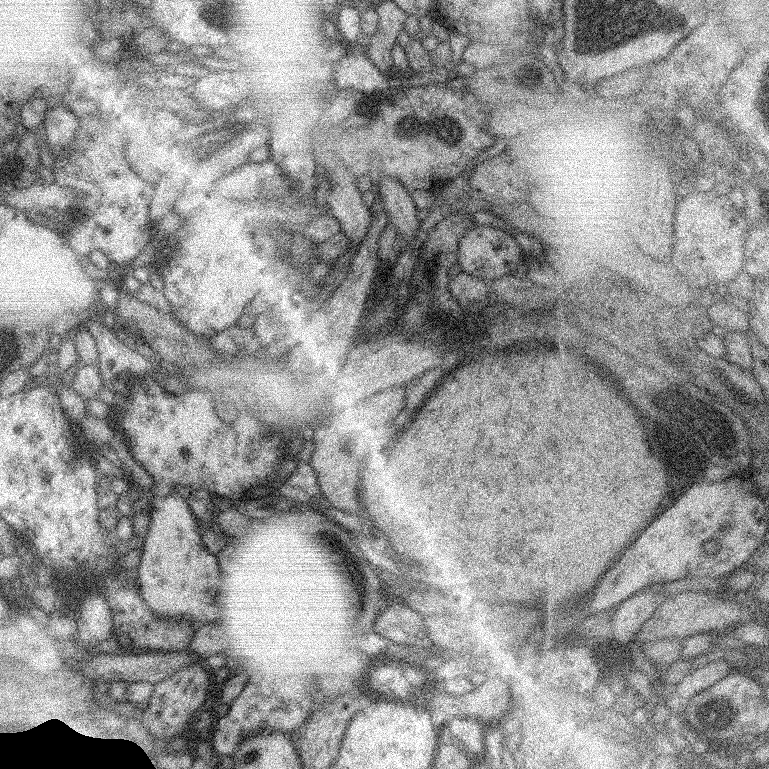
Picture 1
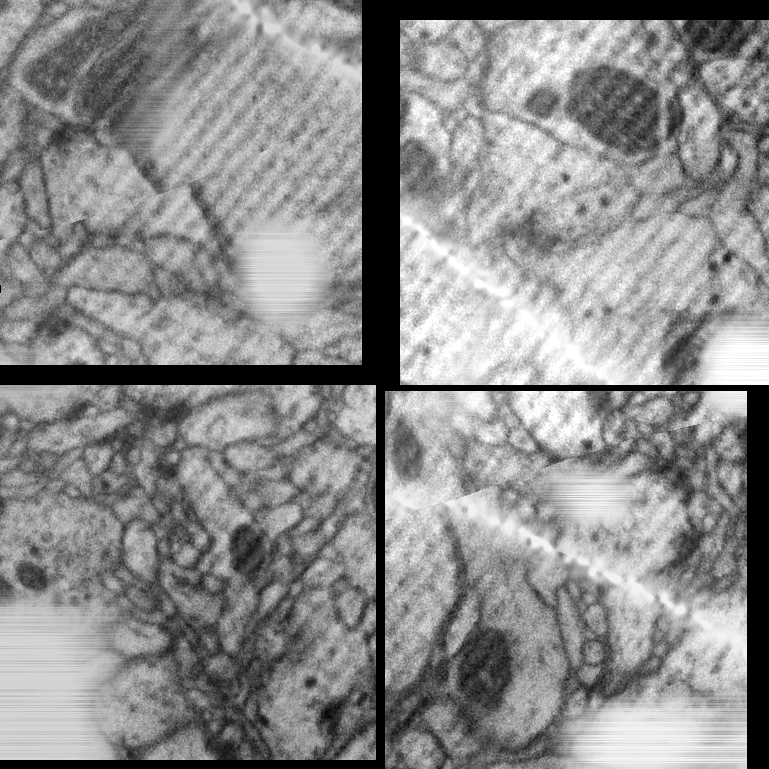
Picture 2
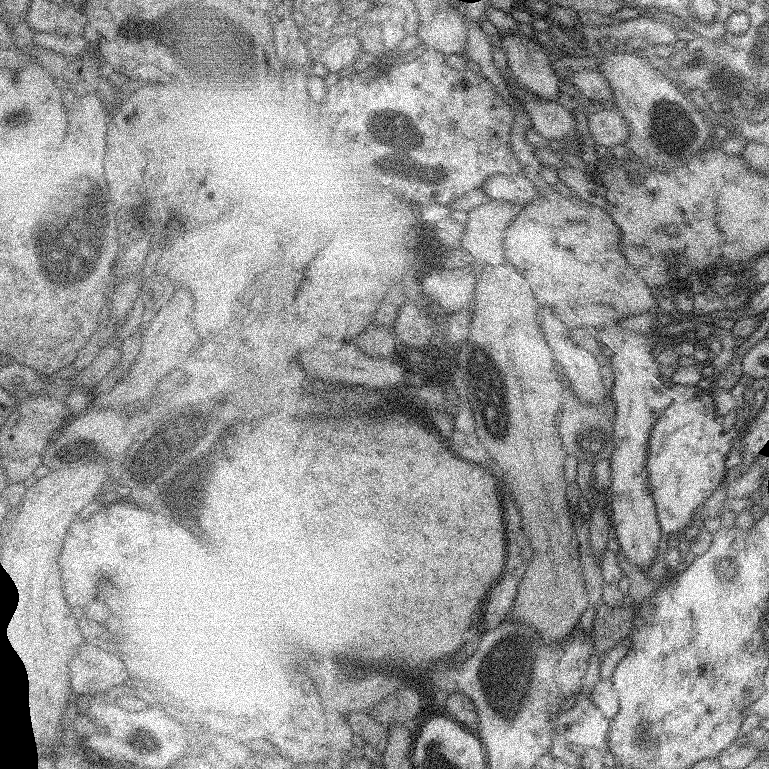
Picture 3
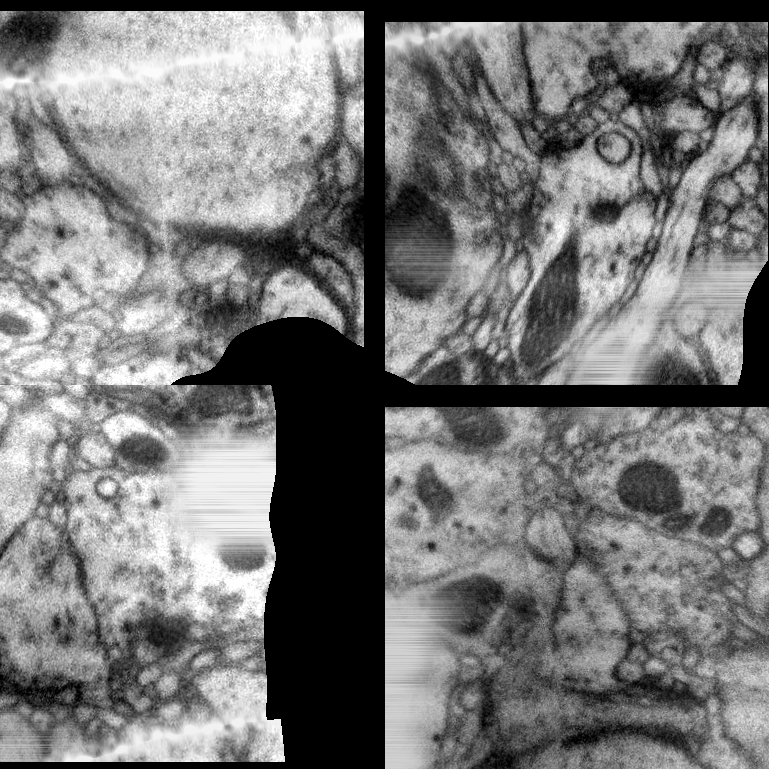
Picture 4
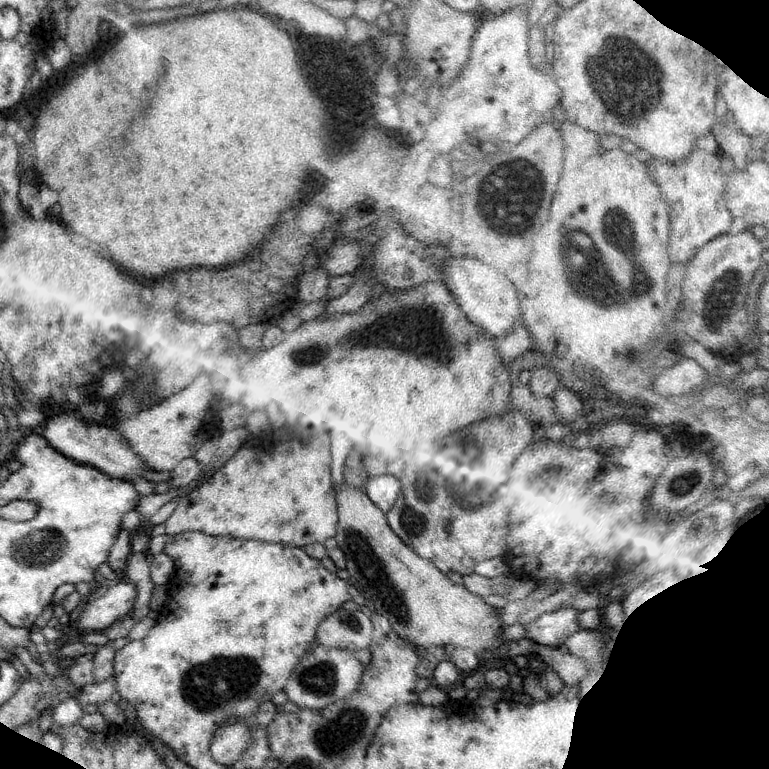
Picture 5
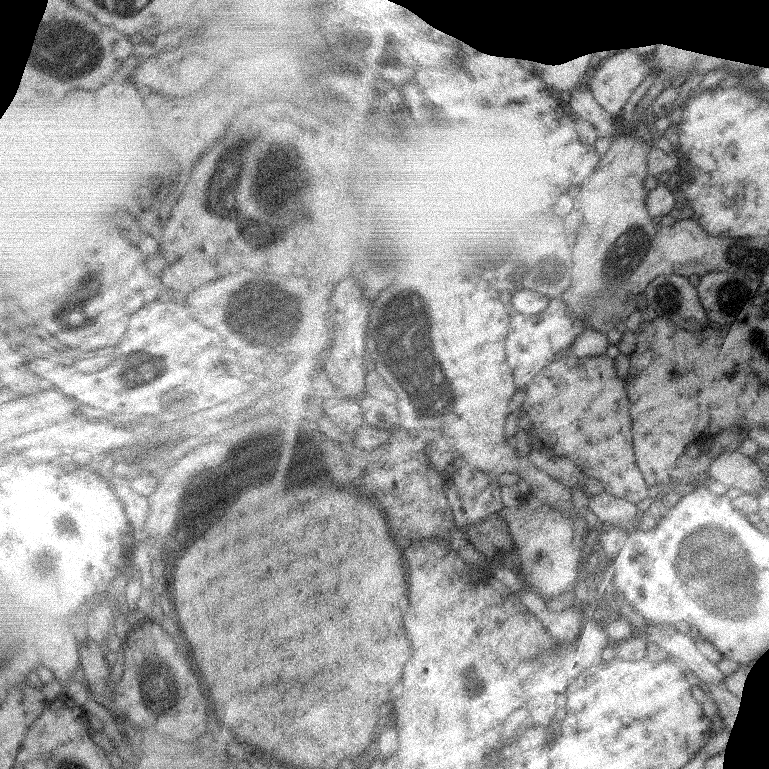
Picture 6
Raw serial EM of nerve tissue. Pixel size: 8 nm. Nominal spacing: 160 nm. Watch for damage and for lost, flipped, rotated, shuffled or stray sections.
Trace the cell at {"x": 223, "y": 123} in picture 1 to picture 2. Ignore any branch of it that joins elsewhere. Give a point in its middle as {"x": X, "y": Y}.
{"x": 185, "y": 586}

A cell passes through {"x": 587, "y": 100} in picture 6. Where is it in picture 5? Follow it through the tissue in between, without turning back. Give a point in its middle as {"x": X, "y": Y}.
{"x": 549, "y": 628}

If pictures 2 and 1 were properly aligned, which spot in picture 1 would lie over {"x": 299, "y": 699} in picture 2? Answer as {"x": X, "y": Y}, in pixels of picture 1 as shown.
{"x": 99, "y": 195}

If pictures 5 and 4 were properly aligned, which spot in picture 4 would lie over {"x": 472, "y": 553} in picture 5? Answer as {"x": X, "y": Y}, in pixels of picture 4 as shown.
{"x": 708, "y": 442}

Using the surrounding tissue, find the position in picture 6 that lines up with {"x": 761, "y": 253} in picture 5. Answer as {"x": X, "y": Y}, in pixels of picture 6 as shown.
{"x": 150, "y": 52}

